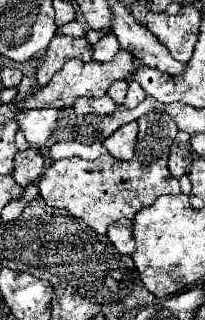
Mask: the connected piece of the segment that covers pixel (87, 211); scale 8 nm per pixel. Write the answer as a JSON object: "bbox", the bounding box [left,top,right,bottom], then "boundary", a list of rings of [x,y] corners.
{"bbox":[38,112,180,234],"boundary":[[[160,112],[146,114],[146,116],[138,118],[136,122],[138,122],[140,130],[138,130],[138,142],[136,142],[136,152],[134,152],[132,160],[116,160],[114,156],[104,154],[104,156],[96,158],[96,160],[84,160],[84,158],[72,156],[72,158],[66,158],[66,160],[52,162],[44,170],[42,180],[38,184],[44,202],[48,206],[54,206],[54,208],[66,208],[74,218],[86,222],[94,232],[106,234],[110,222],[116,222],[118,218],[134,220],[136,212],[146,208],[146,206],[150,206],[158,196],[162,196],[162,194],[178,194],[180,184],[178,184],[178,180],[174,180],[170,176],[168,166],[166,166],[166,160],[168,160],[168,154],[170,154],[170,142],[178,134],[176,124],[170,120],[168,114],[160,114]]]}

